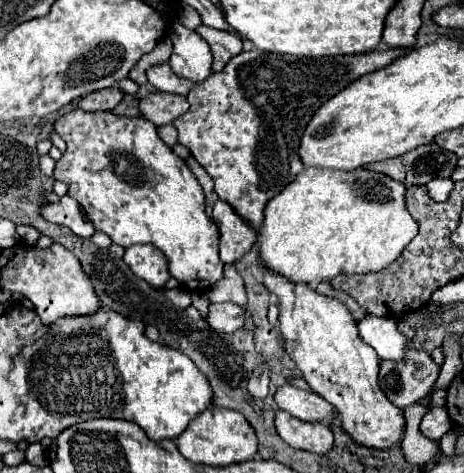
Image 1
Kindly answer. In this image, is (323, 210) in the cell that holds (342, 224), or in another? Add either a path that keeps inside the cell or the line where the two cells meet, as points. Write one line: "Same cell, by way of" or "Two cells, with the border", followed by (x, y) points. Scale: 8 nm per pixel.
Same cell, by way of (332, 219)

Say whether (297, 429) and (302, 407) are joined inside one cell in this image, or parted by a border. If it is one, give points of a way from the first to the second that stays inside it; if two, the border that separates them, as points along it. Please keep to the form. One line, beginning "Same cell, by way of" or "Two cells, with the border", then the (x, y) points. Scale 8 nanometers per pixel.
Two cells, with the border (281, 411), (286, 411), (287, 413), (290, 413), (292, 416), (295, 416), (300, 420), (305, 420), (306, 422), (320, 423), (330, 426)

